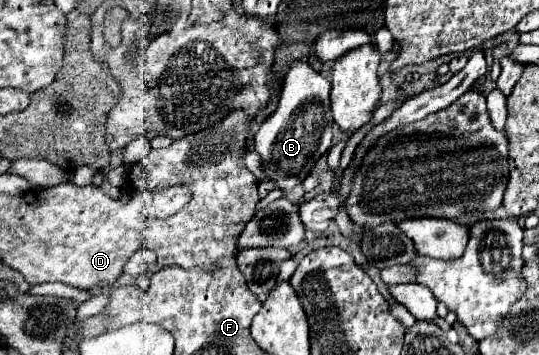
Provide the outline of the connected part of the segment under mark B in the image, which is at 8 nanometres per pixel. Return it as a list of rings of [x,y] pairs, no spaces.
[[[296,61],[280,93],[278,109],[262,123],[254,137],[254,151],[262,157],[264,169],[270,181],[258,183],[260,197],[264,199],[272,189],[290,191],[304,181],[316,161],[332,147],[332,111],[330,111],[330,87],[332,83],[314,71],[308,63]]]

